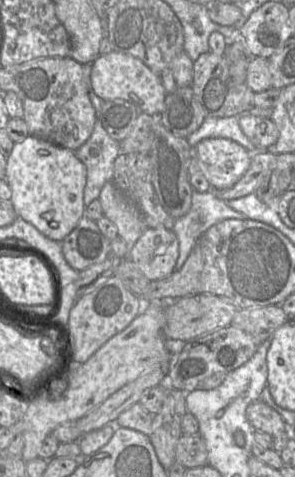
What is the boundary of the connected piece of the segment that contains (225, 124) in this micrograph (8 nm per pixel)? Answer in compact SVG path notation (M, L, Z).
M239 116L224 118L206 117L202 125L186 139L194 148L200 141L207 138L230 139L243 146L249 153L258 152L257 148L246 137L239 125Z

